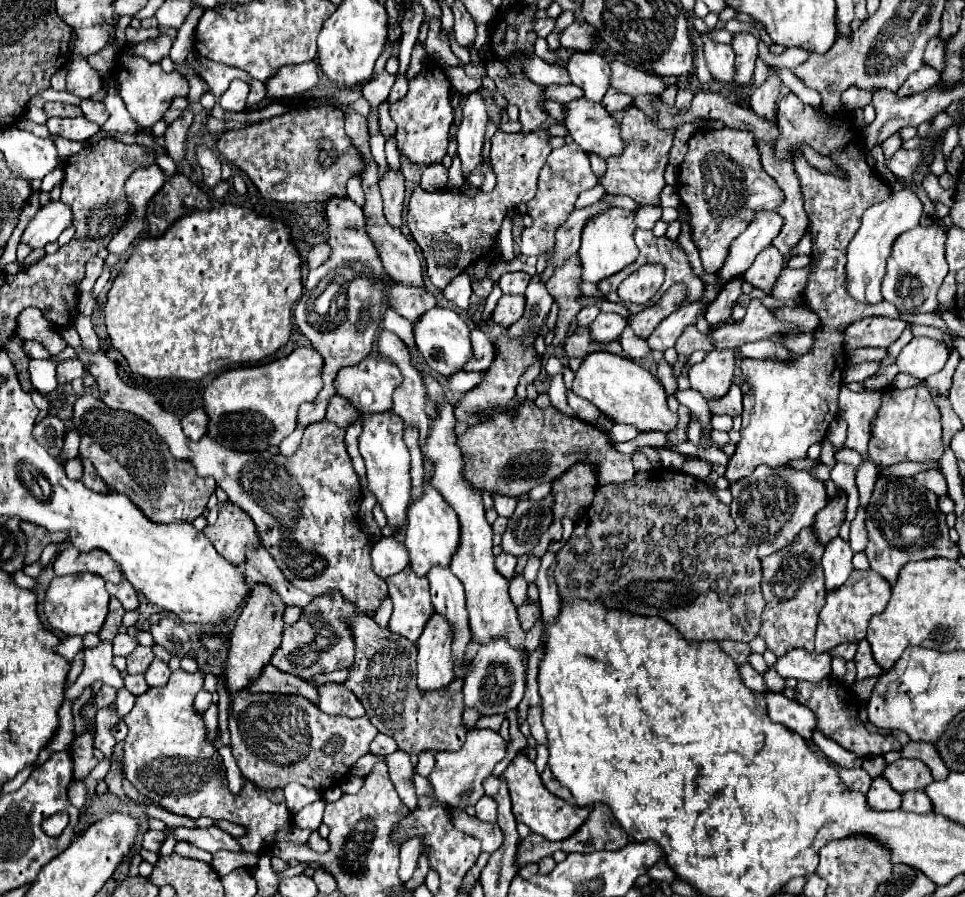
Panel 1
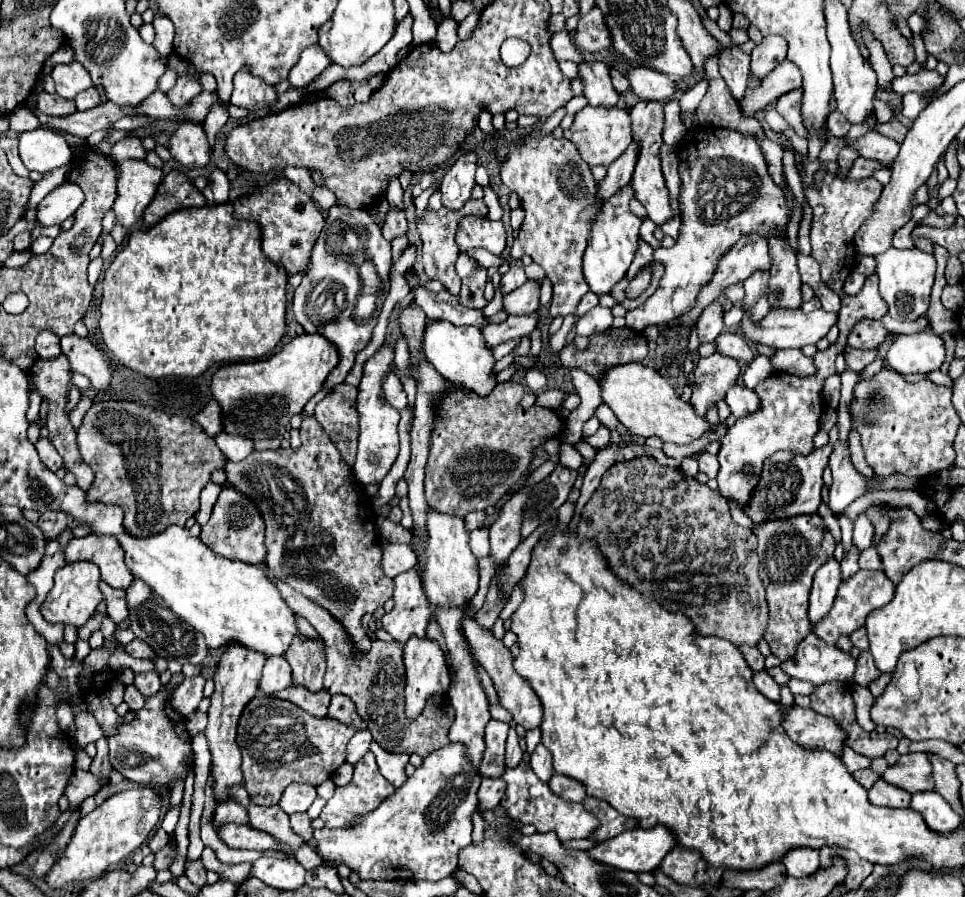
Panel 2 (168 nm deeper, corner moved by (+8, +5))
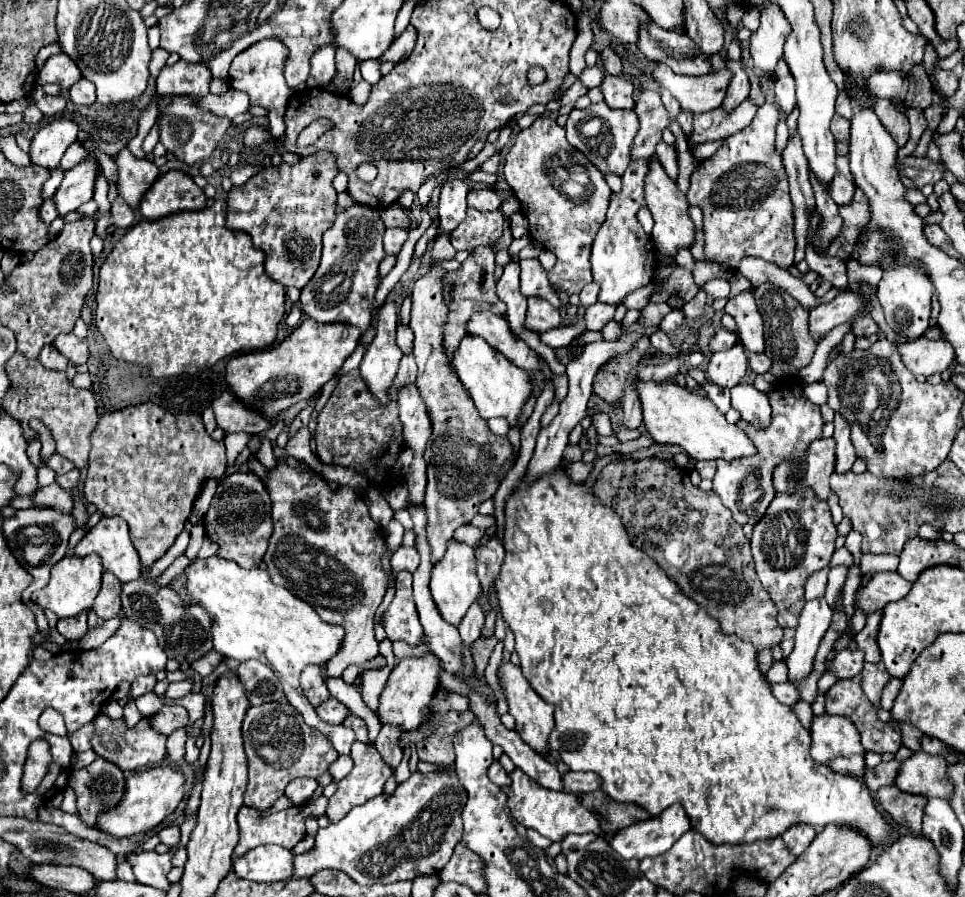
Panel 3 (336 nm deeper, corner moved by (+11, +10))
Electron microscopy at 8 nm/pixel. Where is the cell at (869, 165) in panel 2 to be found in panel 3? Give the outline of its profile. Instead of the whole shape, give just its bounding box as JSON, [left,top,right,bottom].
[895,154,945,188]

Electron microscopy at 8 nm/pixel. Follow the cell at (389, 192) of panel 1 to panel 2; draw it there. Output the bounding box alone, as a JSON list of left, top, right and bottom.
[382,207,406,241]

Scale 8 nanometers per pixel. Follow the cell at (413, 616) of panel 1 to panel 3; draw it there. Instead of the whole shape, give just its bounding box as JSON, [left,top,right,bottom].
[381,572,423,646]

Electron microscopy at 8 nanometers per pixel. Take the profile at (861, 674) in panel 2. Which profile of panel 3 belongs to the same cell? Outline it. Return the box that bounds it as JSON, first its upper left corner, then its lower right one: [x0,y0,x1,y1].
[861,662,891,704]

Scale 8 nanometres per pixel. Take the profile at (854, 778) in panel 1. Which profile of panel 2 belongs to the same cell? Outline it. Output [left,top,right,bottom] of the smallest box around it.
[854,769,880,789]

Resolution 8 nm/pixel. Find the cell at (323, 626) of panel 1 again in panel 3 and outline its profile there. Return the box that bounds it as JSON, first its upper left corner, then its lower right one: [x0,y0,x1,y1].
[301,664,329,706]

